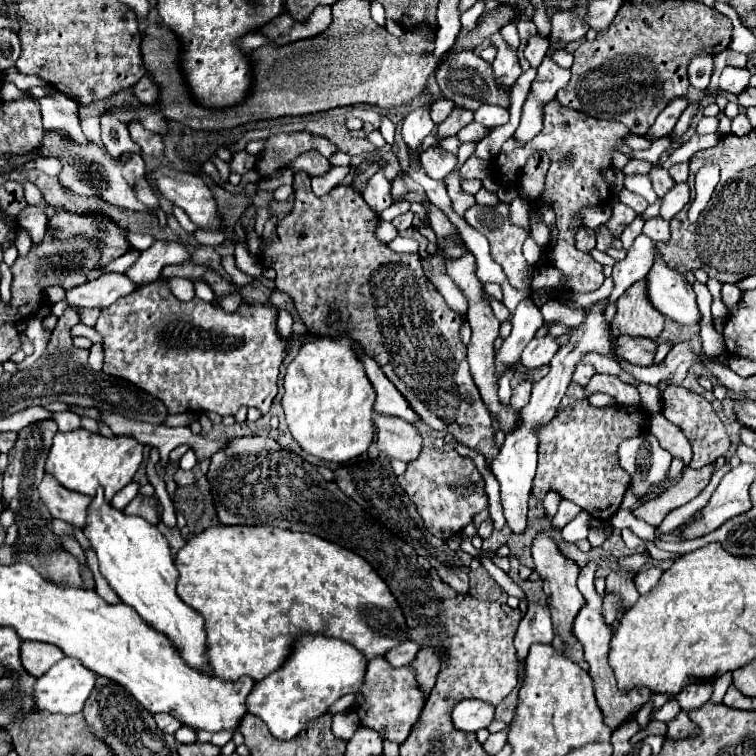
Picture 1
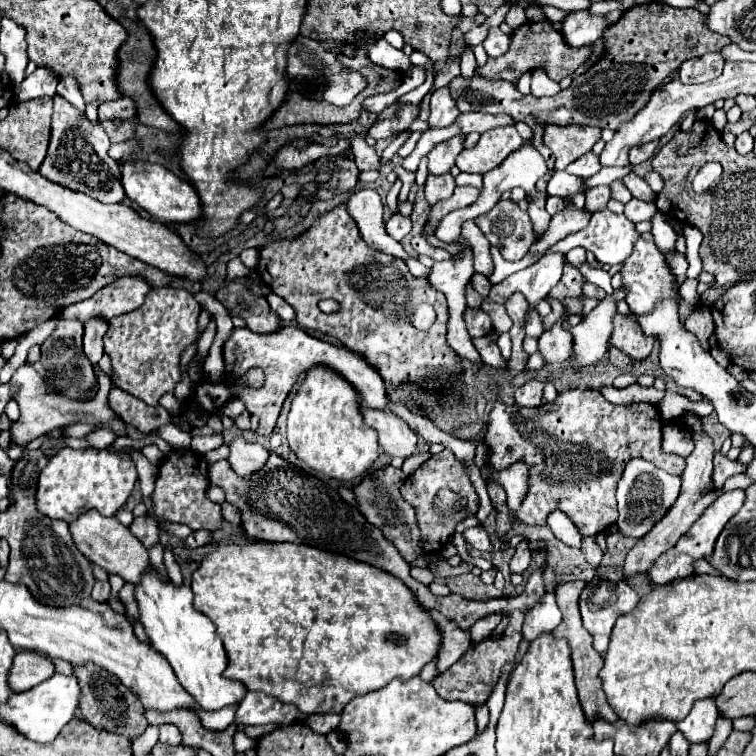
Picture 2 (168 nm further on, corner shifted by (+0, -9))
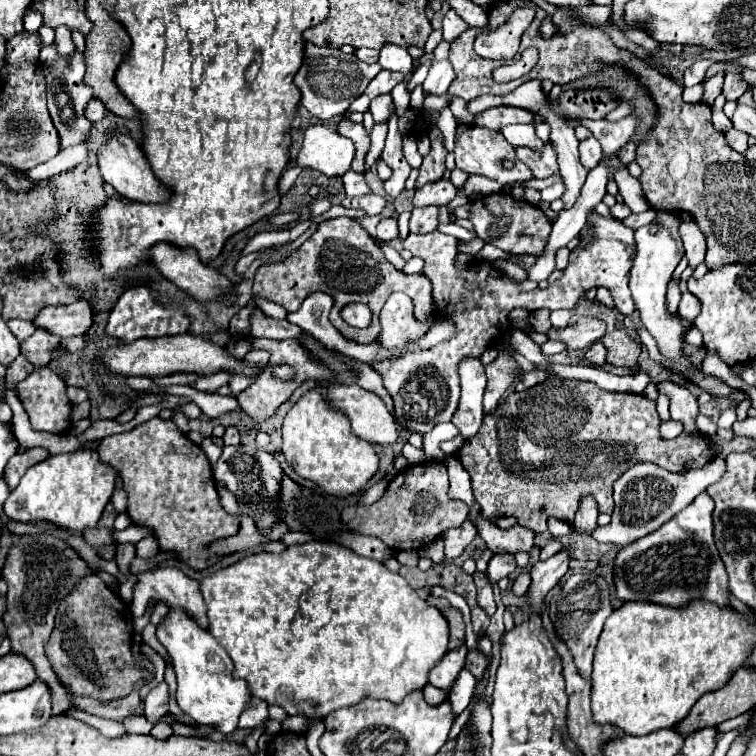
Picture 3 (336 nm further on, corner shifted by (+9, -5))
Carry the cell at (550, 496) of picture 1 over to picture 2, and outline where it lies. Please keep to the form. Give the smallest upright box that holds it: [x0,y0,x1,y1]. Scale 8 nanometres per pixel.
[548,512,582,548]

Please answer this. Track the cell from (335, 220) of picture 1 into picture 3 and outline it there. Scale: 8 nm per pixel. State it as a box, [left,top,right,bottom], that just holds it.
[253,216,435,344]

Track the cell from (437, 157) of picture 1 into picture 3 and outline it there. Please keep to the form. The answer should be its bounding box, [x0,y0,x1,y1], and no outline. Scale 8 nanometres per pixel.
[413,180,457,208]

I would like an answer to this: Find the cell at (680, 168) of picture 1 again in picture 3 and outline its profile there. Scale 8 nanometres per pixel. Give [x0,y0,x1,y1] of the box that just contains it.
[682,83,703,103]

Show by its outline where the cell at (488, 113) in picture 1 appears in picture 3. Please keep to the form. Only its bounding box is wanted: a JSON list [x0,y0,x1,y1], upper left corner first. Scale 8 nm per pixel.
[509,124,543,150]

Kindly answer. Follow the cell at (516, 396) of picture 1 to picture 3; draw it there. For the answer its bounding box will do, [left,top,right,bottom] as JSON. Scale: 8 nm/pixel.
[515,370,547,392]

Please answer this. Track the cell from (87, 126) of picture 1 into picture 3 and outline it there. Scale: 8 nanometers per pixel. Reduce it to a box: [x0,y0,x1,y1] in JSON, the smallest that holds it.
[55,26,75,56]

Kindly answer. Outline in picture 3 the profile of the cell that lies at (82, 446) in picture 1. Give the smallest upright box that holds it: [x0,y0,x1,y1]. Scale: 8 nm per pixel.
[3,448,117,530]

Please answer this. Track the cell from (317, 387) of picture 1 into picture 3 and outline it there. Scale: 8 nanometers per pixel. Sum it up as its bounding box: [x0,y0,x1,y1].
[281,386,379,496]

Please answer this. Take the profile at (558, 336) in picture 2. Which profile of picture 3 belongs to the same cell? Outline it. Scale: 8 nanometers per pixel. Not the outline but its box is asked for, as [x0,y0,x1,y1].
[547,318,605,350]

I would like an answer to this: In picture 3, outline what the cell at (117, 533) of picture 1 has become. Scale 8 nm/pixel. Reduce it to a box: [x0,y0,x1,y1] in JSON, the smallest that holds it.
[157,608,251,734]

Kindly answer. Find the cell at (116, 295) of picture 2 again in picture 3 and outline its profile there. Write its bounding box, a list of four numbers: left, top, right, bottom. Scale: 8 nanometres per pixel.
[33,298,95,338]

